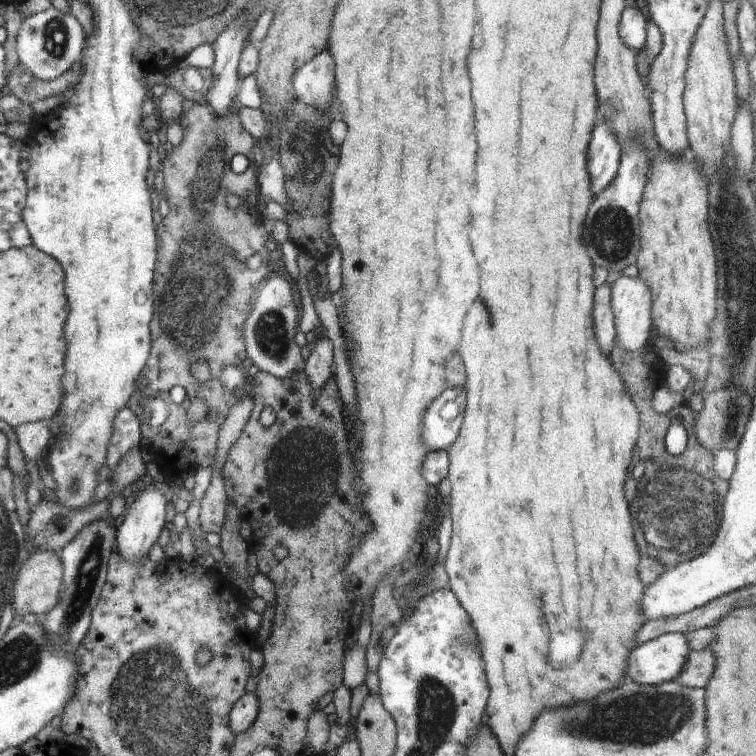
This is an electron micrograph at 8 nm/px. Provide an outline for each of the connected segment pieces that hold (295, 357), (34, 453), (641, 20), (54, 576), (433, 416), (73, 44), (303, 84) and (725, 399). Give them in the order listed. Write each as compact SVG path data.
M271 273L260 282L255 296L252 310L244 324L247 357L260 371L264 370L278 378L286 378L293 372L302 373L305 360L300 355L301 348L294 341L300 314L294 282L287 274Z
M40 420L40 422L21 424L14 428L25 460L35 462L36 458L40 458L42 452L51 444L53 437L48 426L50 420Z
M630 2L622 11L618 28L618 34L620 34L620 38L626 46L632 48L634 52L638 52L644 48L648 20L646 20L646 16L642 14L640 9L635 7L633 2Z
M45 547L42 551L31 552L19 567L12 592L14 614L20 616L34 614L40 618L58 604L58 592L62 590L63 564L61 558Z
M447 387L439 394L422 416L420 440L428 451L447 451L456 438L463 423L466 392L463 387Z
M51 5L48 10L29 15L22 21L16 36L19 64L40 80L54 80L70 70L72 64L81 58L86 37L82 26L70 12Z
M329 50L319 52L292 76L295 98L326 111L335 102L335 62Z
M732 385L724 390L717 390L704 396L703 409L695 415L696 433L700 446L715 454L719 450L735 451L745 431L747 420L751 415L752 399L739 386Z

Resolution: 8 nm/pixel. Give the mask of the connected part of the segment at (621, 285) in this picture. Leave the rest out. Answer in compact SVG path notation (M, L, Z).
M623 275L616 279L611 286L610 304L614 312L615 342L618 342L626 352L640 352L649 342L653 342L652 296L650 288L646 288L640 276L629 278Z

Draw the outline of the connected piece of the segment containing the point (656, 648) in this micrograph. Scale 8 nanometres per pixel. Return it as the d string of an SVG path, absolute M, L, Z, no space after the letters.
M666 633L636 645L627 660L627 679L652 686L674 681L691 652L686 637L682 633Z

